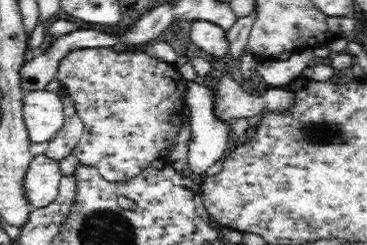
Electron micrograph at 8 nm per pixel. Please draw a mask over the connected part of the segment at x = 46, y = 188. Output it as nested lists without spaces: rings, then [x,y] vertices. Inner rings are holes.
[[[48,154],[36,155],[31,160],[24,186],[32,210],[43,209],[57,199],[61,178],[59,162],[50,158]]]

